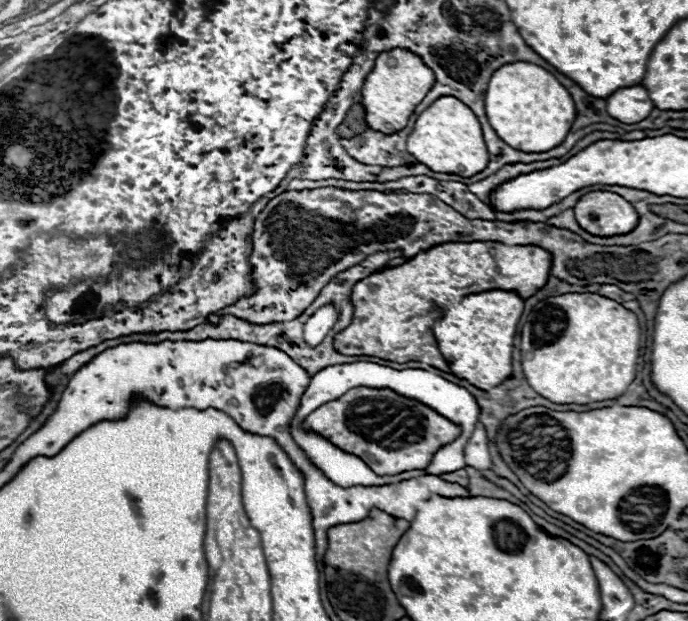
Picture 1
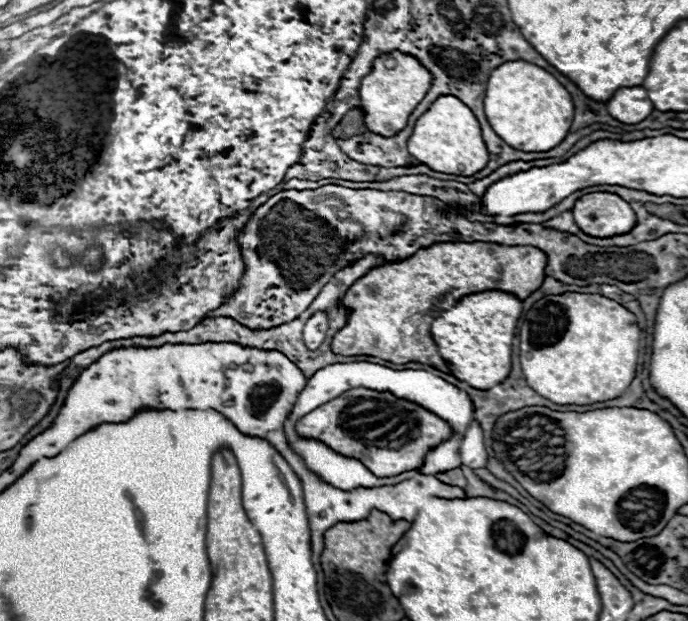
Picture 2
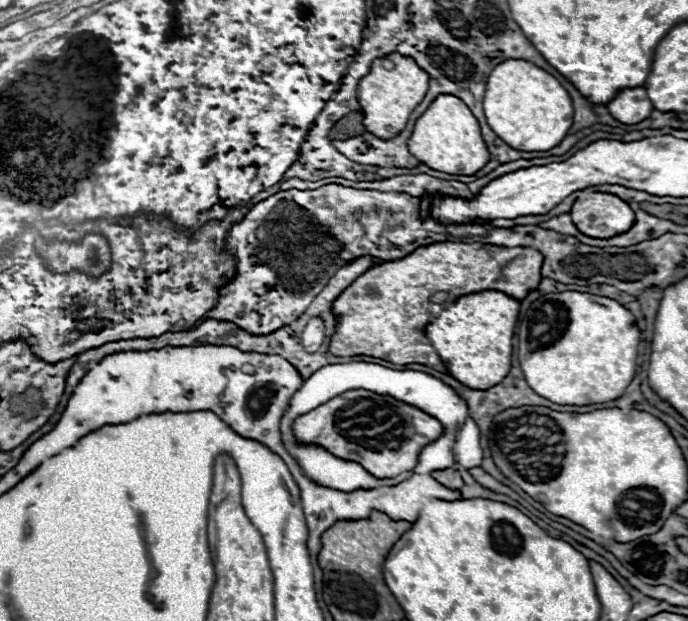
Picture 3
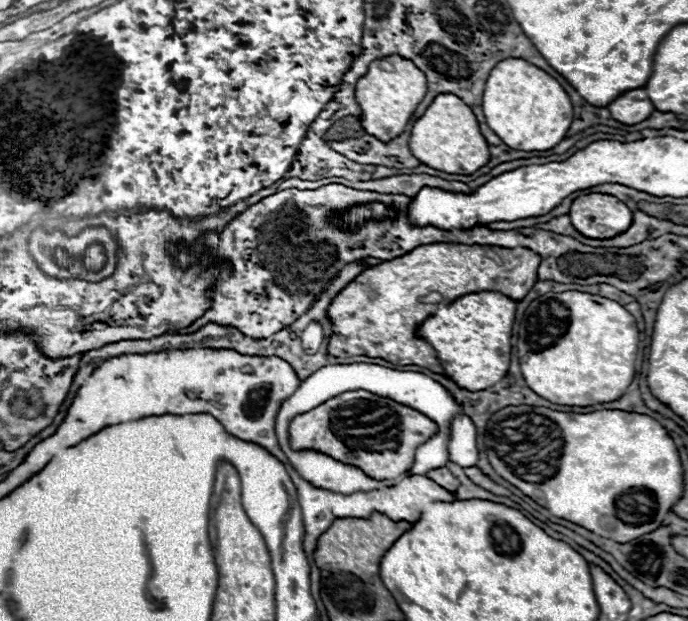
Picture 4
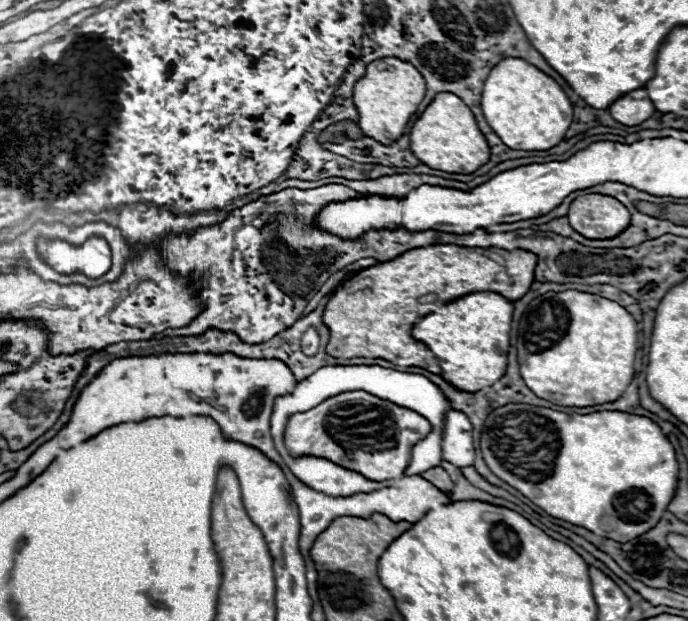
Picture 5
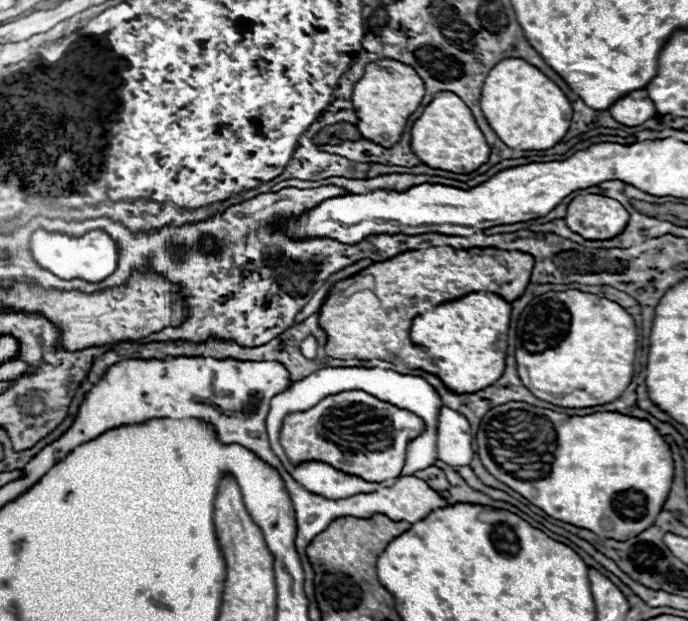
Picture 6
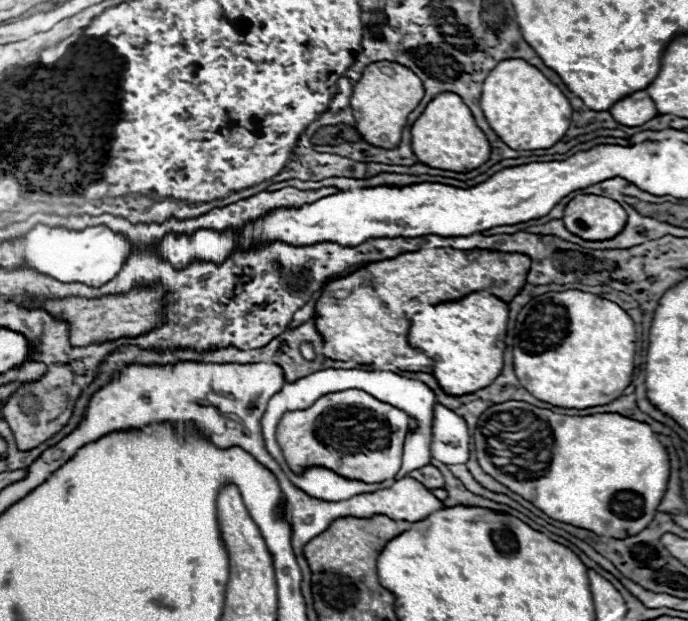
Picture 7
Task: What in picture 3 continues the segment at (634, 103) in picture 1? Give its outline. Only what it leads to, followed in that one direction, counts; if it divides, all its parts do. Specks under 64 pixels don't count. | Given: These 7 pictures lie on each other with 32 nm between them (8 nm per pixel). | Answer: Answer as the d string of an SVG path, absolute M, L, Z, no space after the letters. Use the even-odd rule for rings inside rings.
M620 90L612 102L608 102L608 112L622 124L638 124L650 116L654 110L652 102L646 96L646 90Z

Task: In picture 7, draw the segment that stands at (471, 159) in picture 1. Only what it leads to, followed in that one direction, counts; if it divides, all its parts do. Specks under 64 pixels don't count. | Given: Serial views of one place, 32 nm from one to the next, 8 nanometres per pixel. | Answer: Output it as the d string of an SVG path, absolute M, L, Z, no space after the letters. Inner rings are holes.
M438 94L424 110L424 114L412 124L412 152L418 160L430 168L470 172L482 166L490 158L490 144L484 132L476 126L472 112L458 94Z

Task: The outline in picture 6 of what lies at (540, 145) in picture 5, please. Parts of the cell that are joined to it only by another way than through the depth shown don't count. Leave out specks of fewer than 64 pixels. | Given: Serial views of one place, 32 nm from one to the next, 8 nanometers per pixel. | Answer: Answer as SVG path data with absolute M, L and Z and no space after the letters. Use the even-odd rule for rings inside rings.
M514 58L498 62L484 80L482 112L500 140L514 150L548 150L564 138L572 122L572 106L560 86L536 66Z

